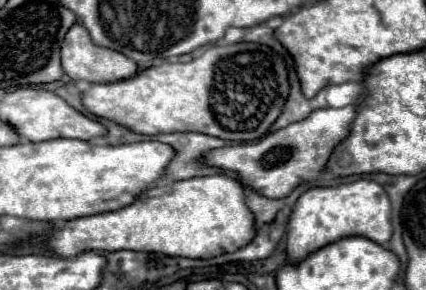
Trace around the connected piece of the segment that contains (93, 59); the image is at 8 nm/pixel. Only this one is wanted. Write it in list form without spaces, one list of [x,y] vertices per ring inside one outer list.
[[[75,24],[67,32],[63,44],[61,44],[61,62],[63,70],[69,74],[73,80],[89,80],[89,82],[119,82],[125,78],[131,78],[137,72],[137,64],[129,60],[127,56],[121,56],[121,52],[113,52],[109,48],[95,46],[89,38],[89,32],[81,26]]]

